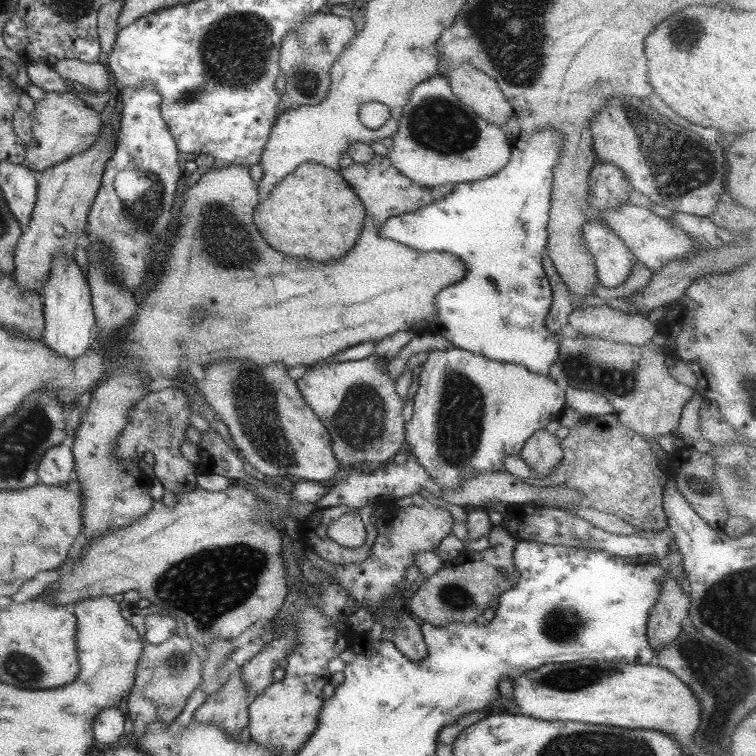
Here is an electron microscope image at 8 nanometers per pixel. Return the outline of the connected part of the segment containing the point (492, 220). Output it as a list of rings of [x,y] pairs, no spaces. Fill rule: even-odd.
[[[512,129],[509,132],[510,157],[507,164],[505,164],[501,170],[498,170],[495,174],[492,174],[487,178],[482,178],[481,180],[467,182],[467,184],[455,184],[455,188],[451,190],[451,194],[447,194],[447,196],[441,198],[439,202],[433,202],[433,204],[429,203],[427,206],[419,207],[411,212],[389,217],[385,220],[385,224],[379,228],[379,236],[381,236],[381,238],[397,242],[403,245],[403,247],[407,247],[407,249],[420,252],[431,252],[431,250],[437,250],[437,252],[449,252],[449,254],[455,254],[455,256],[463,262],[463,266],[465,266],[465,278],[461,278],[459,282],[451,283],[449,286],[446,286],[447,288],[439,290],[439,294],[433,298],[435,316],[432,322],[438,326],[438,328],[433,328],[435,334],[439,334],[439,336],[443,336],[445,340],[449,340],[455,348],[465,349],[467,352],[473,352],[473,354],[481,354],[481,356],[491,358],[491,360],[501,360],[501,362],[511,362],[511,364],[523,364],[523,366],[531,373],[549,378],[549,366],[555,362],[560,334],[549,332],[544,325],[544,318],[549,310],[552,298],[549,281],[547,281],[547,277],[545,277],[541,261],[543,260],[543,255],[546,255],[545,246],[547,245],[548,236],[546,227],[553,182],[552,170],[559,160],[562,142],[562,134],[555,129],[537,129],[532,133]]]

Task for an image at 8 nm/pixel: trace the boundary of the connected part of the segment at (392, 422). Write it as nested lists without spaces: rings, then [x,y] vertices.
[[[369,355],[368,357],[360,360],[349,360],[344,362],[336,362],[335,364],[323,365],[316,370],[313,368],[310,372],[306,372],[303,377],[296,380],[297,388],[304,398],[304,401],[311,407],[311,410],[315,413],[315,416],[322,422],[322,425],[327,429],[330,438],[330,447],[336,463],[339,468],[347,470],[348,468],[357,467],[361,462],[383,462],[387,458],[393,457],[398,452],[404,450],[404,421],[406,419],[405,411],[403,408],[409,403],[408,400],[403,400],[401,393],[397,394],[394,389],[394,380],[389,378],[387,372],[381,372],[377,368],[376,356]]]

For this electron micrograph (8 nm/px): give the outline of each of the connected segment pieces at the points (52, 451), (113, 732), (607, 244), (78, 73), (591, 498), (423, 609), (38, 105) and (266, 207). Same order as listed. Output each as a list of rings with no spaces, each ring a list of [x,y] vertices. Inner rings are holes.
[[[58,444],[43,453],[36,473],[38,482],[45,486],[66,486],[72,480],[74,458],[70,445]]]
[[[107,707],[107,710],[97,712],[93,718],[91,731],[93,731],[93,741],[96,746],[103,744],[105,749],[113,750],[123,744],[125,715],[118,707]]]
[[[599,221],[584,222],[581,226],[583,245],[593,259],[594,275],[605,288],[619,286],[637,259],[629,253],[619,238]]]
[[[76,58],[59,59],[51,67],[62,79],[77,82],[80,88],[102,92],[114,86],[111,76],[98,62],[89,64]]]
[[[613,410],[611,414],[583,414],[583,421],[579,425],[568,429],[568,434],[560,440],[562,458],[554,466],[553,472],[545,478],[525,479],[525,482],[536,487],[552,486],[569,489],[584,496],[583,506],[604,514],[611,514],[623,519],[639,531],[655,534],[667,524],[662,509],[662,488],[667,480],[667,473],[655,461],[655,453],[649,443],[644,441],[636,432],[622,426]]]
[[[492,525],[488,534],[487,548],[473,553],[459,553],[455,558],[442,562],[437,572],[418,584],[418,589],[407,604],[407,611],[414,618],[441,628],[452,622],[469,625],[479,620],[481,613],[495,596],[516,585],[516,579],[520,575],[513,564],[516,539],[500,525]],[[498,568],[506,570],[508,574],[500,576],[496,571]]]
[[[51,91],[46,92],[43,98],[34,101],[34,111],[30,119],[33,141],[24,151],[22,164],[31,171],[41,173],[55,163],[89,150],[100,137],[104,116],[87,108],[77,95]]]
[[[303,162],[259,200],[252,222],[263,240],[281,254],[327,262],[351,250],[364,216],[361,201],[339,172],[315,162]]]

